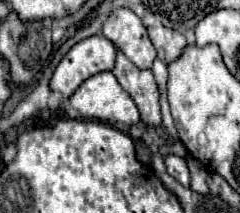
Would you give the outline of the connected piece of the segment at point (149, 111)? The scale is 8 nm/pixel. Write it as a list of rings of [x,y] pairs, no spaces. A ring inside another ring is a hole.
[[[117,52],[117,62],[113,68],[115,78],[119,80],[119,84],[123,86],[123,90],[127,90],[133,98],[133,102],[139,108],[141,120],[151,126],[157,128],[161,126],[161,106],[159,106],[159,86],[153,78],[151,70],[141,70],[137,68],[123,52]]]

